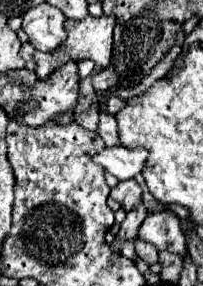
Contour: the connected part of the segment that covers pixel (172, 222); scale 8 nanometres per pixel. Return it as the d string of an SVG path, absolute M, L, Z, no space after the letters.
M172 210L152 212L144 218L138 238L154 244L158 250L170 250L174 254L186 254L186 238L180 230L180 220Z

